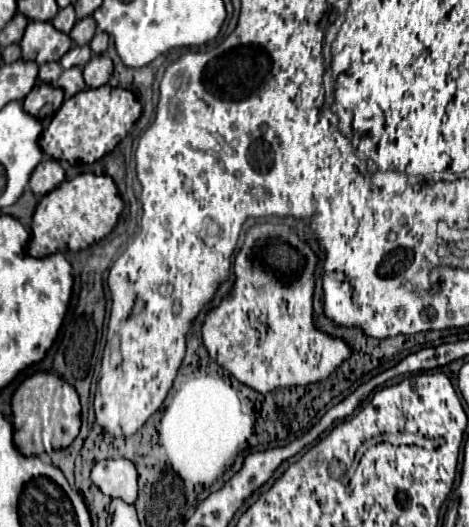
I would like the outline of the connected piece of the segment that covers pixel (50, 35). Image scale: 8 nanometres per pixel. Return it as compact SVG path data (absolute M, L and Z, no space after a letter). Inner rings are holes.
M36 21L28 23L26 33L20 41L22 59L34 61L38 65L60 61L70 47L72 47L72 39L66 33L56 31L52 23L36 23Z

